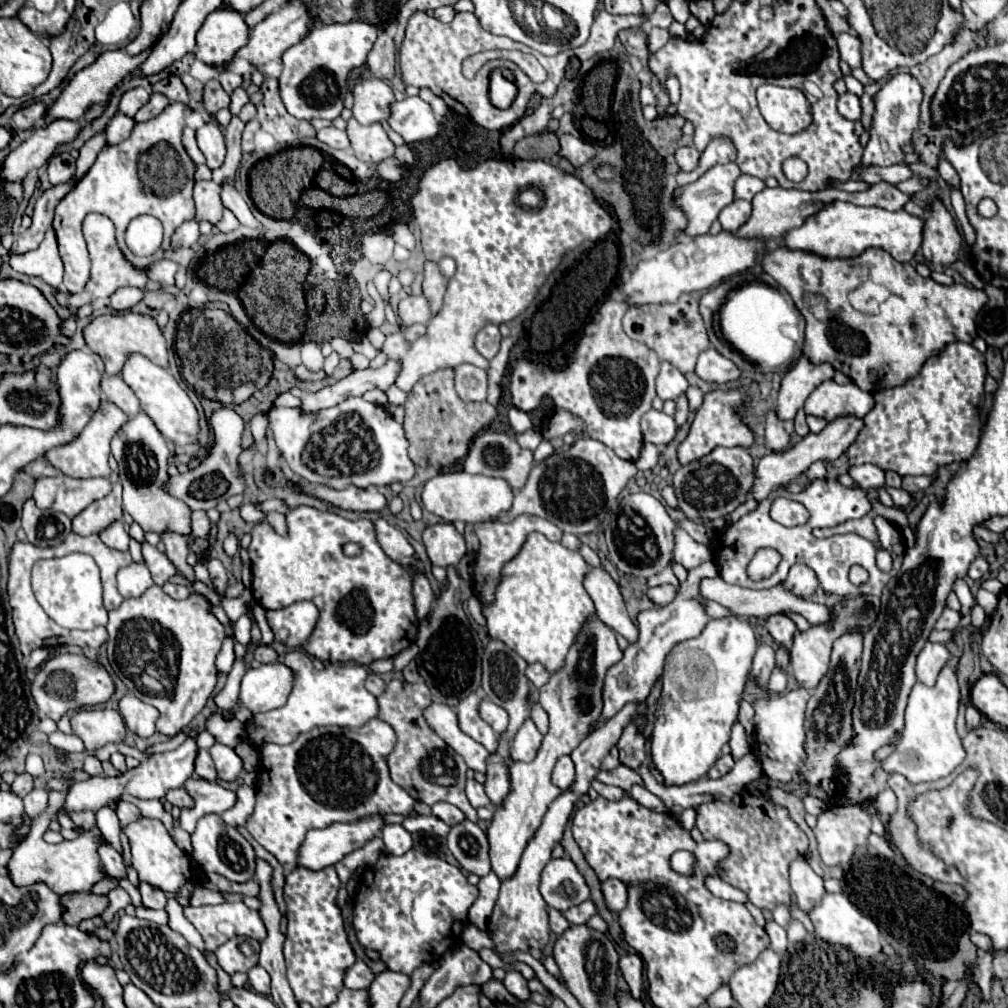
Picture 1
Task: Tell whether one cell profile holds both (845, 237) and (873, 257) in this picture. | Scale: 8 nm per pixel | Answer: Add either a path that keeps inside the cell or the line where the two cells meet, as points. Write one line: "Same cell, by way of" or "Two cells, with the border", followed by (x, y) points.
Two cells, with the border (779, 244), (784, 245), (788, 250), (801, 250), (826, 260), (847, 260), (860, 256), (868, 248), (881, 248), (899, 263), (909, 262)

